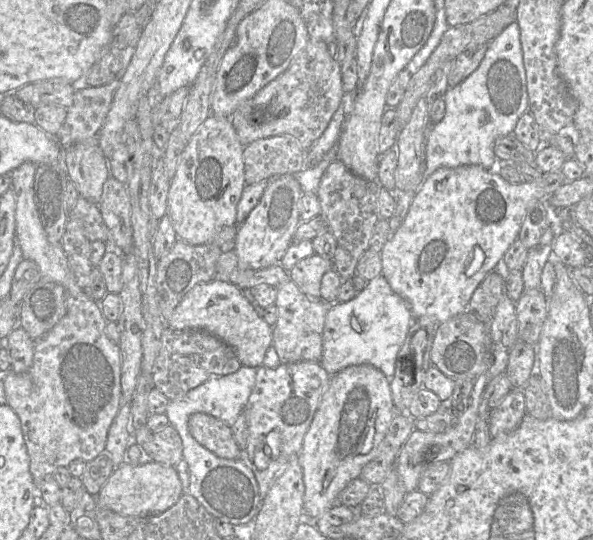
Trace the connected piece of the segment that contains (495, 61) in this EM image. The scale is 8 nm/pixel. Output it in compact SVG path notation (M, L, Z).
M518 23L509 24L487 48L478 68L444 95L445 116L433 125L426 143L426 170L420 187L438 168L479 165L497 170L493 147L498 137L513 134L519 118L529 110L526 72Z

